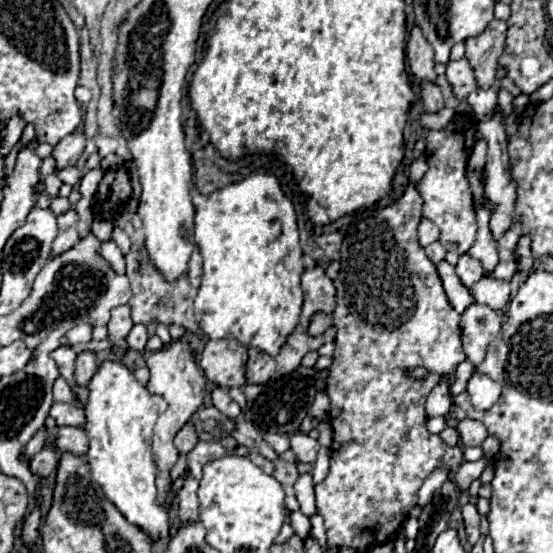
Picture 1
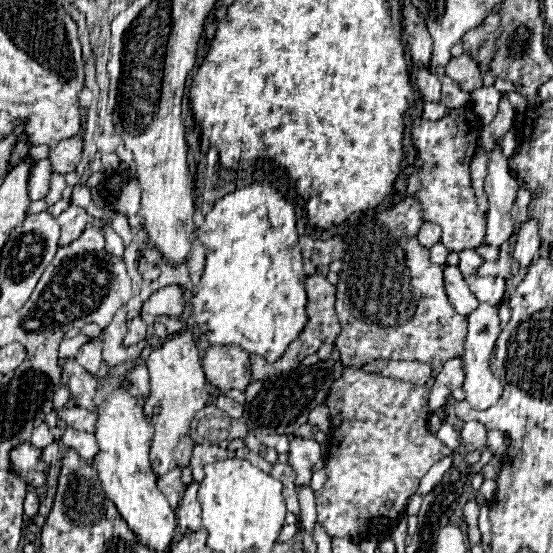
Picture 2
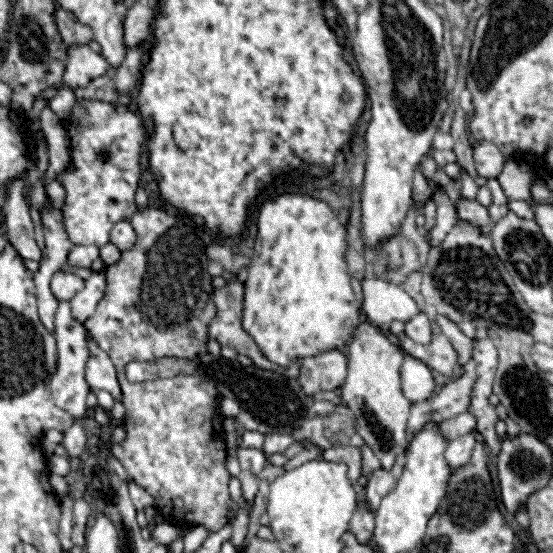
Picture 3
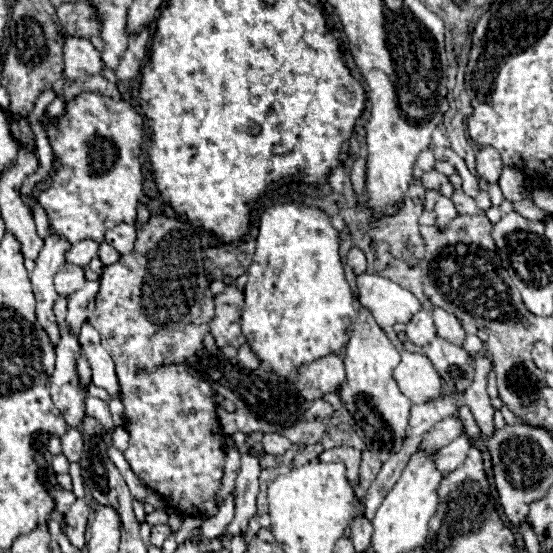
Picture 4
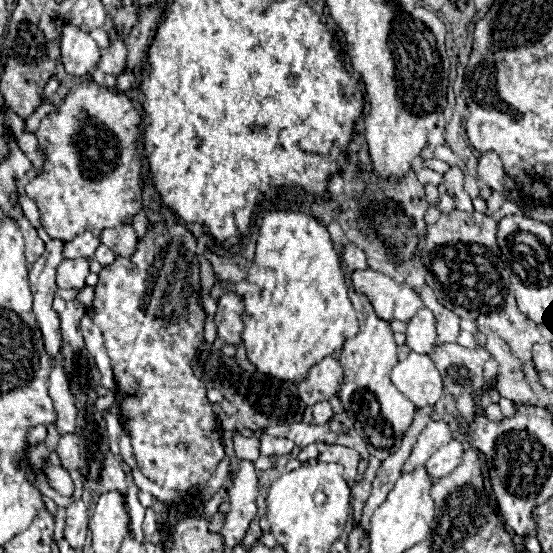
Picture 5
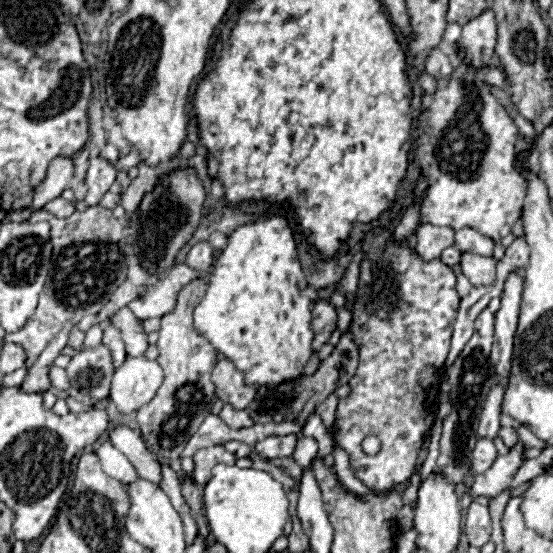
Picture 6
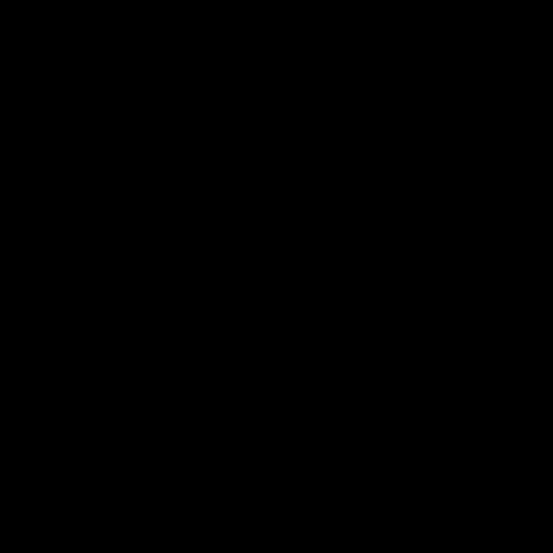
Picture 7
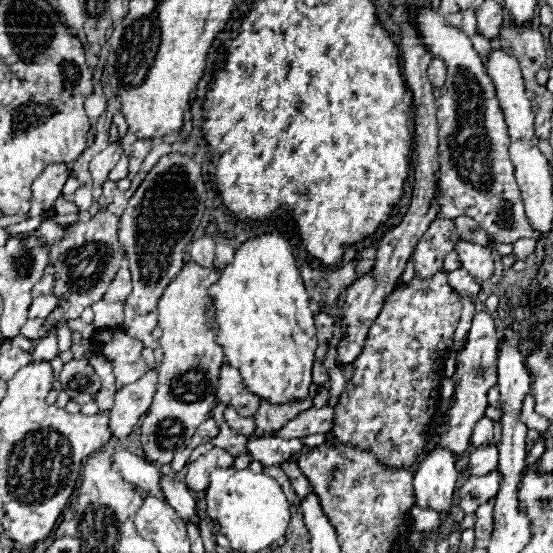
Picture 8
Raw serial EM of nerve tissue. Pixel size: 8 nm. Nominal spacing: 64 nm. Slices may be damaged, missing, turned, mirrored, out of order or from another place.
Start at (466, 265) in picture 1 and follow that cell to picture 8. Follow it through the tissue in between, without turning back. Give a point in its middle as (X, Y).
(467, 230)

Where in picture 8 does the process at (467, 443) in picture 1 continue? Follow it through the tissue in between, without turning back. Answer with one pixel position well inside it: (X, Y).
(484, 458)

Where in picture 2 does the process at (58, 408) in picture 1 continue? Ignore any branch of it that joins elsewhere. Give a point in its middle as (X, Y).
(76, 418)

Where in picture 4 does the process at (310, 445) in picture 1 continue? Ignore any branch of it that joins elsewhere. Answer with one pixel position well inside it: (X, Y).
(247, 486)

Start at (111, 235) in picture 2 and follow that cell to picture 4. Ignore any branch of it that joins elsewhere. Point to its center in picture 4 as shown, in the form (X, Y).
(445, 212)

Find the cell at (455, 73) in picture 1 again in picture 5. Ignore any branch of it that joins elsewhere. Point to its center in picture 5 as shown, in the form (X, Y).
(79, 53)

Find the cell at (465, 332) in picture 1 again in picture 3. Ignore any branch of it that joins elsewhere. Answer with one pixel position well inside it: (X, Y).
(69, 386)

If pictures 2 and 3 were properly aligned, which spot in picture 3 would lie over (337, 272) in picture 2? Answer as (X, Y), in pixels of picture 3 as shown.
(215, 272)

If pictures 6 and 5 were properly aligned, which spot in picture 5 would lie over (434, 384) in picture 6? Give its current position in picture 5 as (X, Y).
(118, 384)

